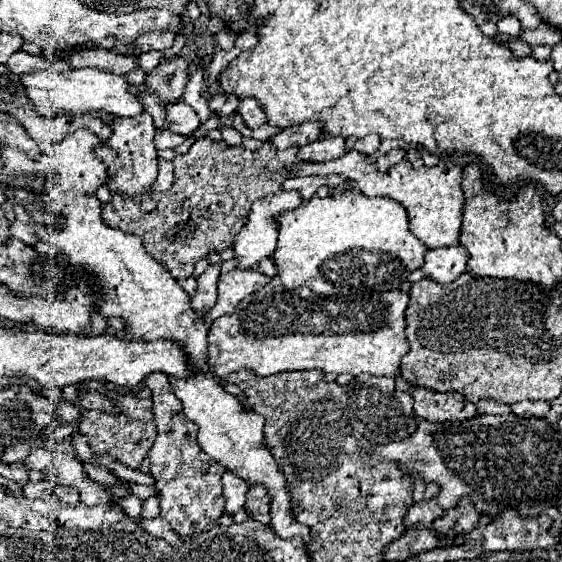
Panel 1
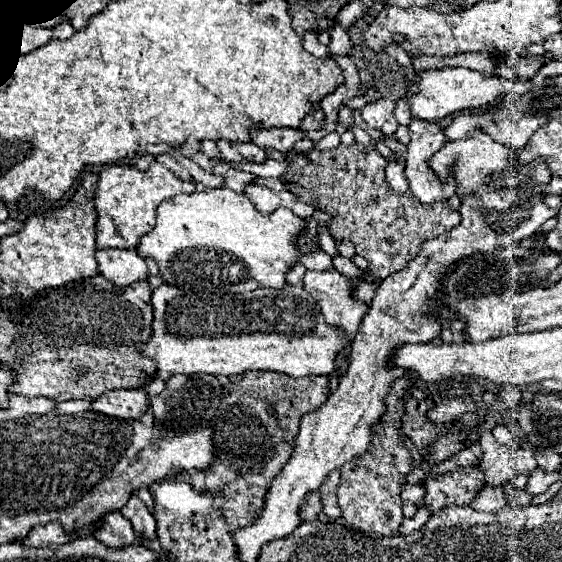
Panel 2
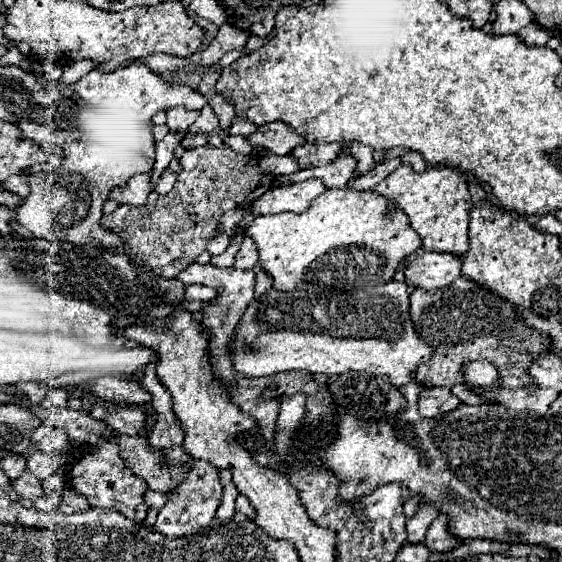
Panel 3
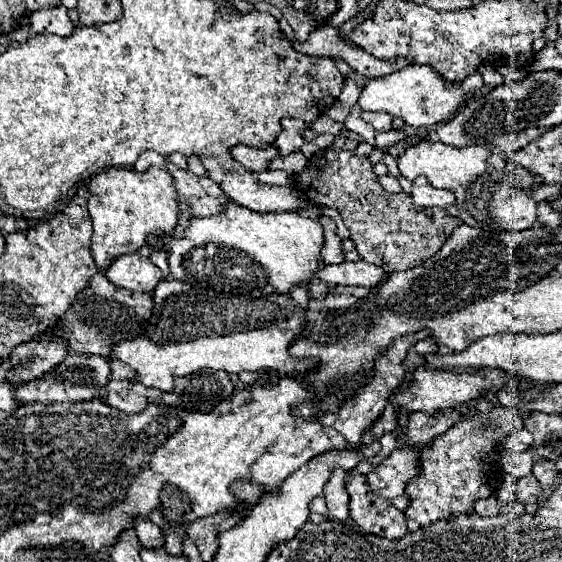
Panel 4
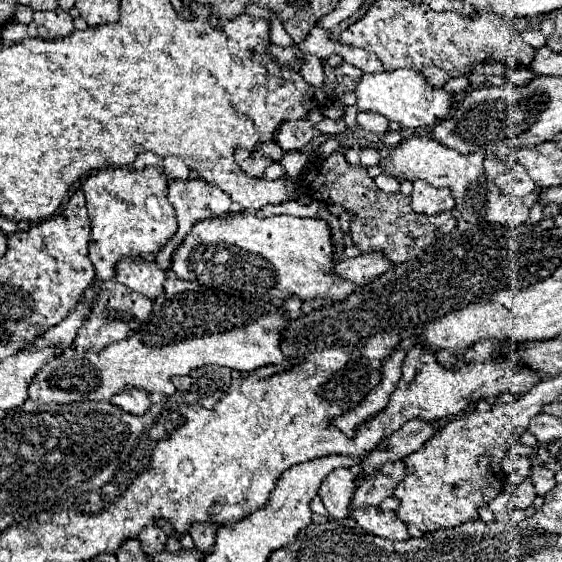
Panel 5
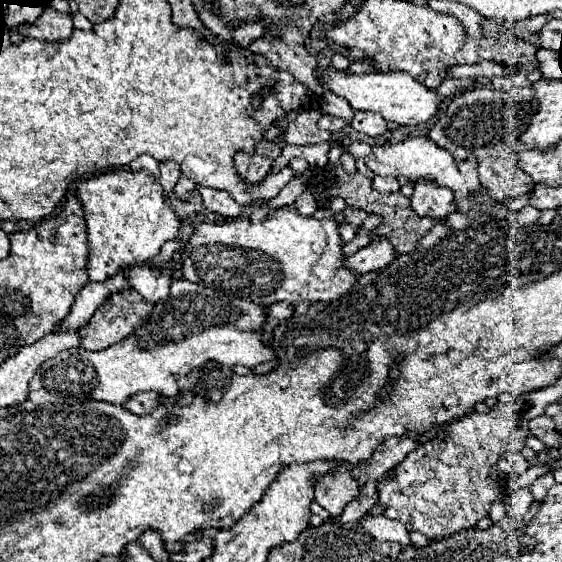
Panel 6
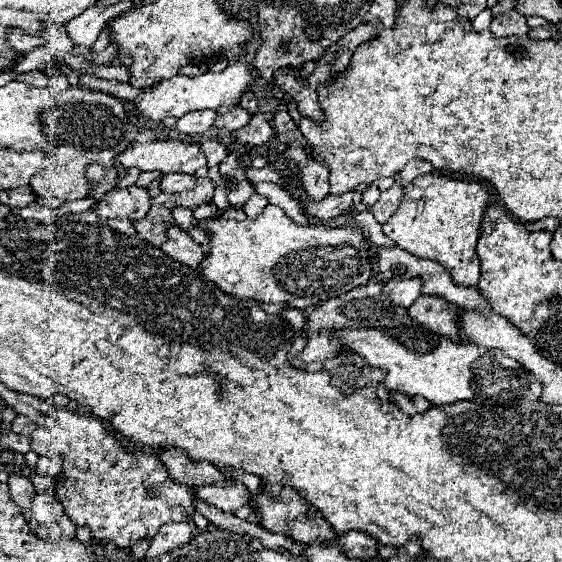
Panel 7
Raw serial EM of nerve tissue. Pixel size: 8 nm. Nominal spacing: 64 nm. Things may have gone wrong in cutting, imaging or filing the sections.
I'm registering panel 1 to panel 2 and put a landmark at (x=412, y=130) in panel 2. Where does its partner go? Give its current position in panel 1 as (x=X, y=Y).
(x=149, y=130)

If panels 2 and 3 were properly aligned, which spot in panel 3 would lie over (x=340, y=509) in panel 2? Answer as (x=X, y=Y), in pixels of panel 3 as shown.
(x=221, y=509)

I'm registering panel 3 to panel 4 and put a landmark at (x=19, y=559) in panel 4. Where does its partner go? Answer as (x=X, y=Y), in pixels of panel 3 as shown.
(x=542, y=559)

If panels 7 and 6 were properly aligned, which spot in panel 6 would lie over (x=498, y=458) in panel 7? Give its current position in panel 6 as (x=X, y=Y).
(x=63, y=458)

